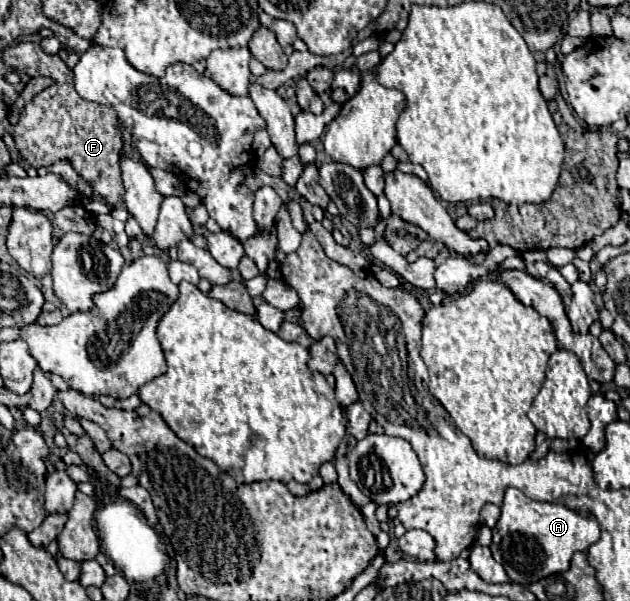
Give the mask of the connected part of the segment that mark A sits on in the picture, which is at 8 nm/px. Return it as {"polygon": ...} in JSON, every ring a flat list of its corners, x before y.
{"polygon":[[510,487,506,491,502,515,492,533,494,539,490,549,494,559,502,563,510,579,520,585,534,583,552,573,566,571,576,551,588,551,588,547,600,539,598,521,592,515,584,517,582,513,566,505,534,501,516,487]]}

